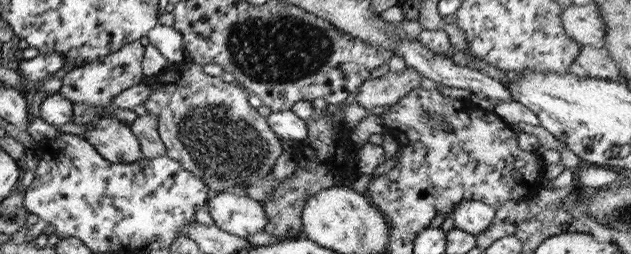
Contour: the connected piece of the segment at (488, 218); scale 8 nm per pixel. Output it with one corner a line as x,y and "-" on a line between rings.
466,200
460,202
451,213
453,227
477,236
494,218
494,208
485,203

